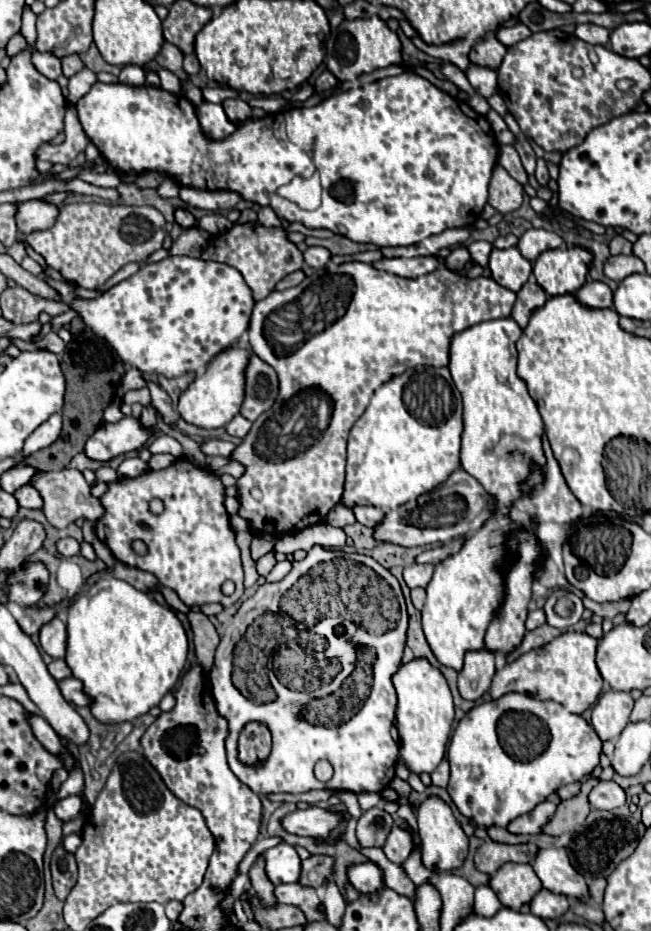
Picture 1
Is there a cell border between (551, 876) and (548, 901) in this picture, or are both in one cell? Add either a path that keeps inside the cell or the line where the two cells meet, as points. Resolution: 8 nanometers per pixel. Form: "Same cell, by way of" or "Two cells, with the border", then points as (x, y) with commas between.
Two cells, with the border (543, 887), (546, 888), (546, 890), (550, 890), (550, 892), (555, 892), (556, 894), (563, 894), (564, 896), (567, 896), (570, 900)

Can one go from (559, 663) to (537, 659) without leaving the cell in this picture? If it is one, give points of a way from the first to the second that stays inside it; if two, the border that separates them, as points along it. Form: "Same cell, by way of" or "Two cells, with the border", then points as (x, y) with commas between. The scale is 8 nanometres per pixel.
Same cell, by way of (546, 665)

